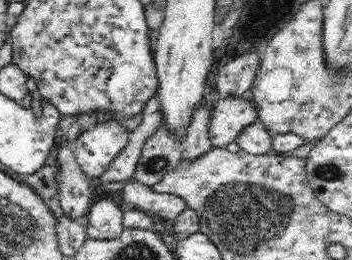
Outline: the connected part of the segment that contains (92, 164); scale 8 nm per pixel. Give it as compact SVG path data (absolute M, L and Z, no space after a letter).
M122 122L93 125L75 142L76 162L89 178L102 176L129 143L131 132Z

